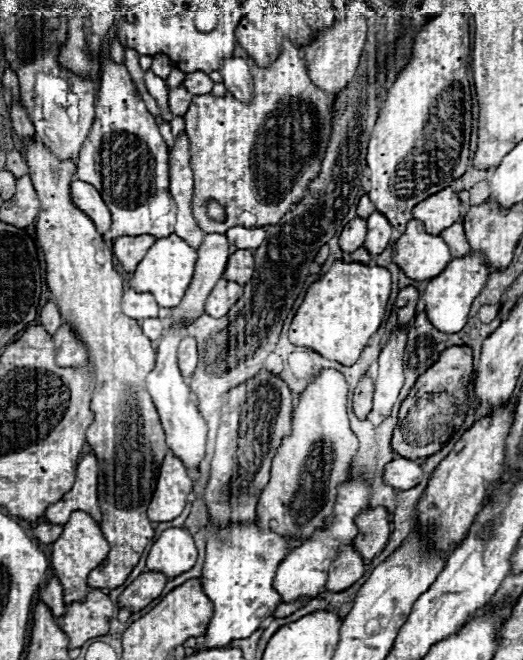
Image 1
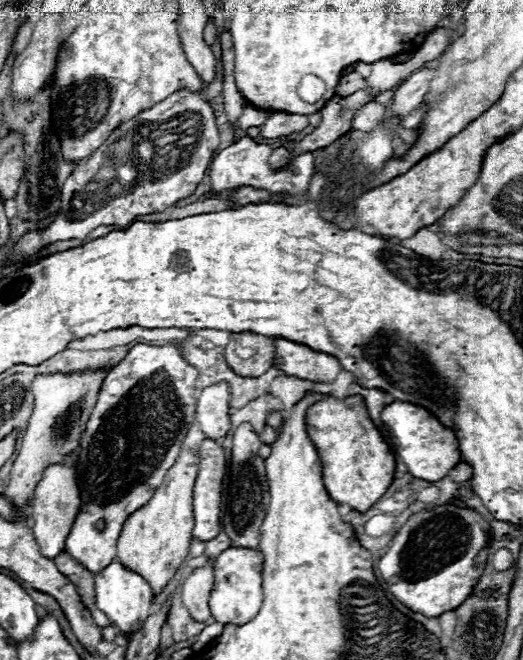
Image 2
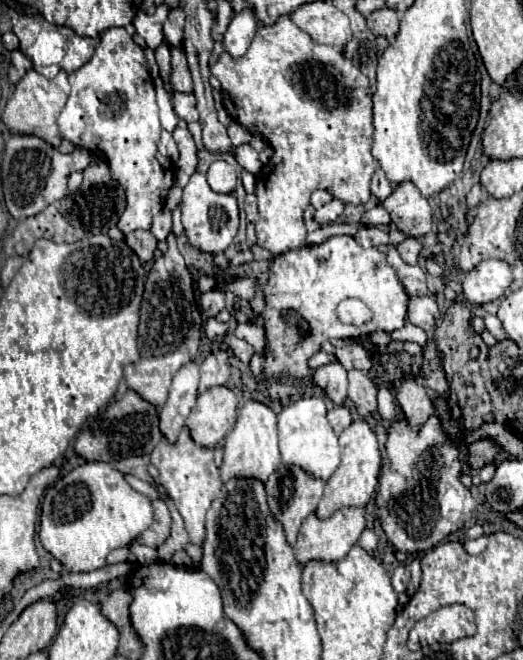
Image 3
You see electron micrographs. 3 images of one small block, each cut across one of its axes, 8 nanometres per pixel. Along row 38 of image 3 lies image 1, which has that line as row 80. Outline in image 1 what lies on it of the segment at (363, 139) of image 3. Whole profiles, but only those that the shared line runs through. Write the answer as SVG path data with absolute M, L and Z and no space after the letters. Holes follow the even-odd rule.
M290 40L282 42L282 52L268 68L250 62L254 90L250 102L236 100L230 92L224 96L200 94L194 96L186 120L186 134L192 144L192 170L194 170L194 218L204 232L226 232L234 224L246 228L260 228L280 222L280 218L304 198L310 182L320 174L320 162L326 154L332 132L332 104L334 96L326 94L312 84L304 60L304 50ZM214 198L226 208L226 220L216 222L206 216L206 202Z

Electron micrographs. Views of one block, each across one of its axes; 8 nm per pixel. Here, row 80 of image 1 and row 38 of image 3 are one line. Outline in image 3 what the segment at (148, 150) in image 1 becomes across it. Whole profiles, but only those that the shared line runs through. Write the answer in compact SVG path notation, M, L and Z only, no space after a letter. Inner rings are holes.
M106 28L100 36L100 44L94 52L94 56L76 72L70 74L70 96L58 116L58 126L62 138L70 140L76 146L90 150L92 154L104 154L108 158L110 172L118 182L122 182L126 190L126 210L122 218L118 220L118 228L128 234L132 230L150 230L152 216L158 214L164 208L166 194L170 186L174 184L174 168L164 166L156 156L158 156L158 140L160 140L160 120L158 120L158 104L156 104L156 94L154 94L154 84L152 78L146 70L146 58L144 50L132 40L132 36L124 28Z

